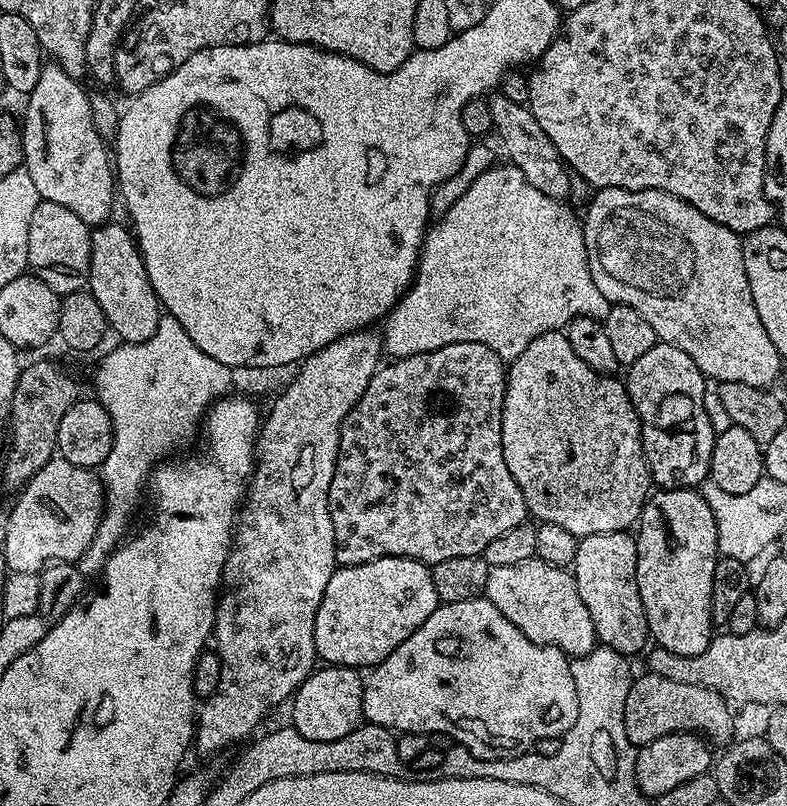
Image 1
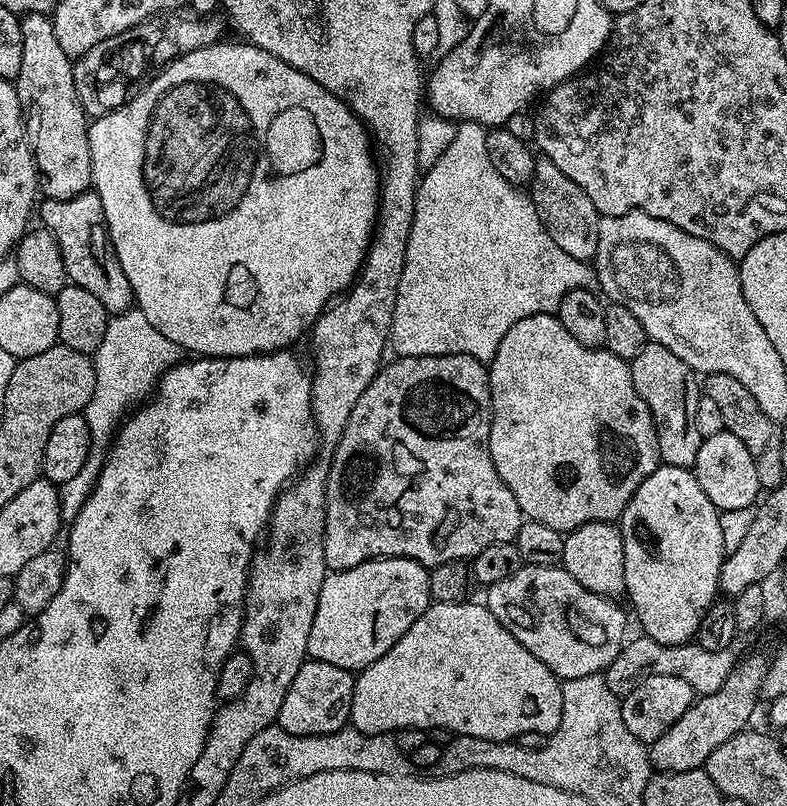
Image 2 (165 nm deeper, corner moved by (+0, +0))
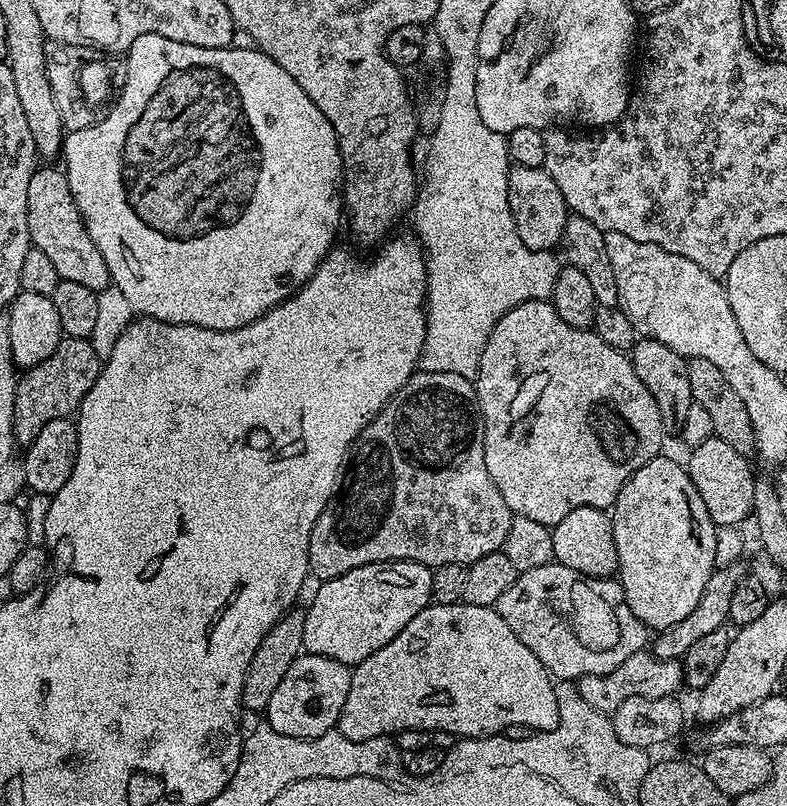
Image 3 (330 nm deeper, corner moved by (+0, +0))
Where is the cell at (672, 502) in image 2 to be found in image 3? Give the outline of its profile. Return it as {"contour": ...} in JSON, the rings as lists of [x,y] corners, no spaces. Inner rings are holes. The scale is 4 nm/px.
{"contour":[[[667,454],[655,456],[646,466],[636,473],[622,486],[615,504],[610,509],[612,529],[614,530],[614,546],[618,550],[618,579],[626,606],[634,610],[634,618],[642,622],[645,629],[663,630],[670,626],[678,626],[682,618],[687,618],[698,606],[698,598],[702,598],[702,590],[706,590],[706,582],[710,582],[716,562],[716,525],[706,514],[706,505],[698,490],[694,490],[694,482],[688,477],[688,469],[683,463],[671,460]]]}

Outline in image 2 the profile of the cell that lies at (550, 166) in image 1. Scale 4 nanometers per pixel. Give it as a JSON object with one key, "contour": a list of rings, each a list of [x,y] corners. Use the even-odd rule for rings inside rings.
{"contour":[[[542,158],[537,161],[528,186],[528,195],[550,238],[554,239],[566,254],[585,262],[595,257],[601,215],[594,202],[586,197],[586,192],[554,166],[552,160]]]}

